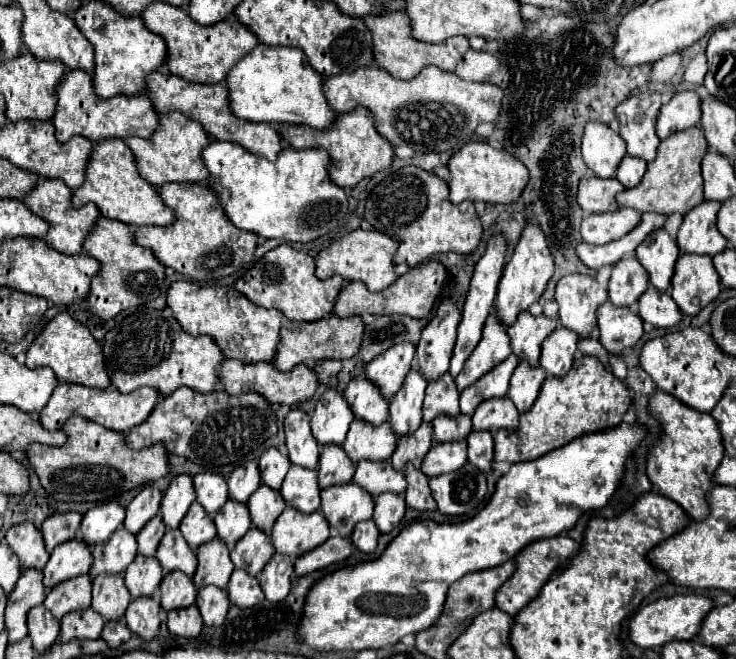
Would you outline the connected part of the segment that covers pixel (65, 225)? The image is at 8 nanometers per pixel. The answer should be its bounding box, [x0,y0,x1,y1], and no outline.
[26,180,102,256]

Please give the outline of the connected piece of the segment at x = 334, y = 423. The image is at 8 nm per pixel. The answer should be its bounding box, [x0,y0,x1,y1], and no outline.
[310,390,354,446]

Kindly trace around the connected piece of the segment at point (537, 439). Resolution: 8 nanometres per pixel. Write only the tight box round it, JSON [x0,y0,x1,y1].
[494,356,632,464]

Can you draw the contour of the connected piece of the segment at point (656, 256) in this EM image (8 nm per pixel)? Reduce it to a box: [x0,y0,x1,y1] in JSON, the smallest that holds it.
[636,228,680,292]

